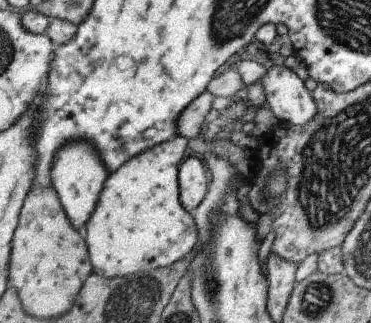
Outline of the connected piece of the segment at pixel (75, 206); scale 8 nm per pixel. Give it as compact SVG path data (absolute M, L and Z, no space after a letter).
M62 144L60 152L53 158L52 167L49 168L50 186L55 190L66 218L76 230L81 232L89 219L107 173L90 144Z

